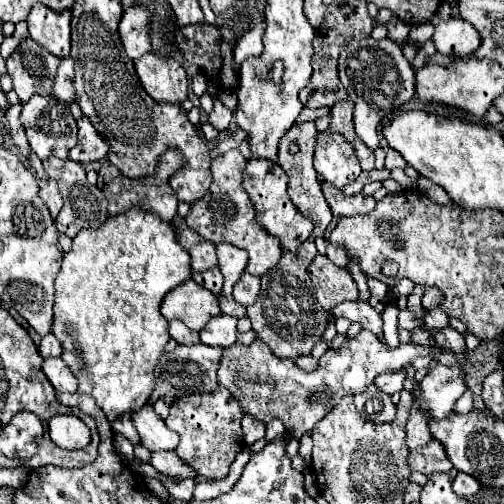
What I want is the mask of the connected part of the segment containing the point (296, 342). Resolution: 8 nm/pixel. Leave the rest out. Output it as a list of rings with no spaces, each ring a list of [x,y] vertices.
[[[312,240],[300,244],[296,252],[284,252],[278,266],[262,276],[260,294],[256,302],[250,304],[252,308],[248,310],[248,318],[252,320],[252,330],[282,360],[296,360],[298,356],[310,354],[314,344],[320,342],[324,328],[328,324],[324,308],[320,308],[316,300],[316,292],[306,272],[308,264],[314,260],[316,254],[318,250]]]

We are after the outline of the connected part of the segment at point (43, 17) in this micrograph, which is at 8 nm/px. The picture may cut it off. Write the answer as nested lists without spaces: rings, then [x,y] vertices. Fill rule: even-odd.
[[[34,4],[26,18],[28,34],[50,54],[66,58],[70,56],[70,20],[72,14],[68,10],[58,14],[44,4]]]

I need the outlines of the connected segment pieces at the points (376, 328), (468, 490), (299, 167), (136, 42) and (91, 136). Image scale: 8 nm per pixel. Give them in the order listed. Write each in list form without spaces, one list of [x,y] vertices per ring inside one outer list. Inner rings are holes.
[[[356,300],[356,302],[342,302],[334,308],[334,316],[348,318],[350,322],[360,322],[362,328],[374,332],[376,336],[382,332],[382,318],[380,312],[376,312],[368,302]]]
[[[458,472],[458,476],[454,478],[452,488],[454,488],[454,492],[456,492],[456,494],[468,497],[472,496],[472,494],[476,494],[476,492],[480,490],[480,484],[478,484],[472,476],[468,476],[468,474],[464,474],[464,472]]]
[[[312,120],[300,124],[300,126],[292,126],[282,138],[280,138],[280,148],[278,148],[278,164],[282,166],[282,170],[286,170],[288,174],[288,196],[294,202],[294,206],[308,218],[314,220],[314,232],[312,234],[324,234],[330,220],[332,220],[332,212],[328,208],[328,202],[324,200],[324,194],[320,190],[320,182],[316,178],[316,172],[312,168],[312,158],[314,158],[314,138],[316,138],[316,126]],[[290,142],[298,142],[300,144],[300,152],[298,154],[290,154],[288,146]]]
[[[132,6],[122,14],[122,20],[118,24],[118,34],[124,46],[126,56],[130,60],[138,60],[150,50],[150,36],[148,36],[148,24],[150,24],[150,12],[140,6]]]
[[[84,116],[78,120],[78,144],[70,150],[68,158],[80,164],[106,160],[108,156],[108,142],[96,132],[90,120]]]

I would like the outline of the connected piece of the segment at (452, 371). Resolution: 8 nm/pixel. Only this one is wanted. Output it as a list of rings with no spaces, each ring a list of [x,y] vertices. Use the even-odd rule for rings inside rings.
[[[438,364],[424,376],[420,388],[422,408],[428,408],[430,418],[442,420],[452,412],[456,400],[468,390],[468,384],[464,370]]]

